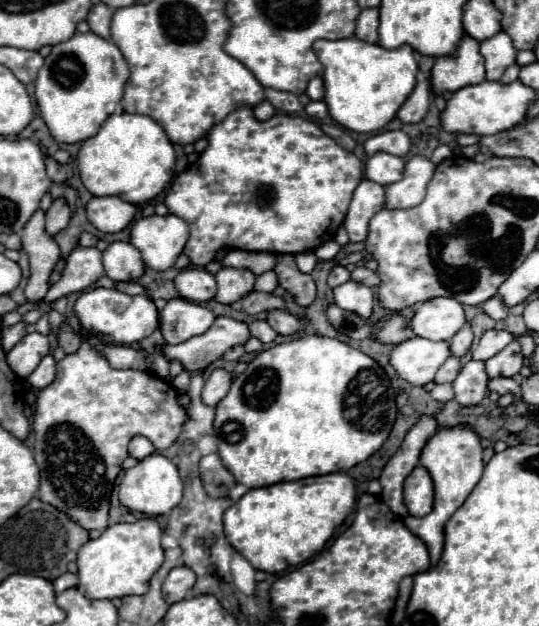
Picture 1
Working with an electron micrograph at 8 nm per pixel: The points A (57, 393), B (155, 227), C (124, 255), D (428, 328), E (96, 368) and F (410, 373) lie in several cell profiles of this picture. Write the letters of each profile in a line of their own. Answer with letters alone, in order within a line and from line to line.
A E
B
C
D
F

